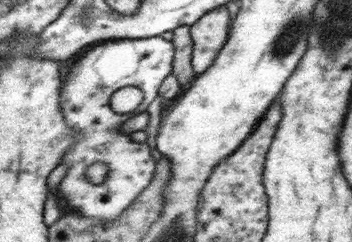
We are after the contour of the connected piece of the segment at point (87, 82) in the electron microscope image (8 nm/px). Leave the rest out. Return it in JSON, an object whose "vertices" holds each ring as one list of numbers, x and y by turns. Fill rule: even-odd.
{"vertices":[[161,35,145,39,114,39,95,44,74,62,59,94,64,120,75,131,73,137,77,139,61,158,61,163,67,165,67,174,59,186,59,192,63,194,59,199,61,205,67,205,87,218,105,222,119,217,151,184,156,172,151,149,147,142,136,142,129,134,121,132,121,123,147,111,165,78,172,74,174,53,172,40,165,40],[127,86,142,90,144,101,133,114,117,114,110,106,111,94],[99,161,107,163,109,176,102,184,91,184,84,175,87,167]]}

